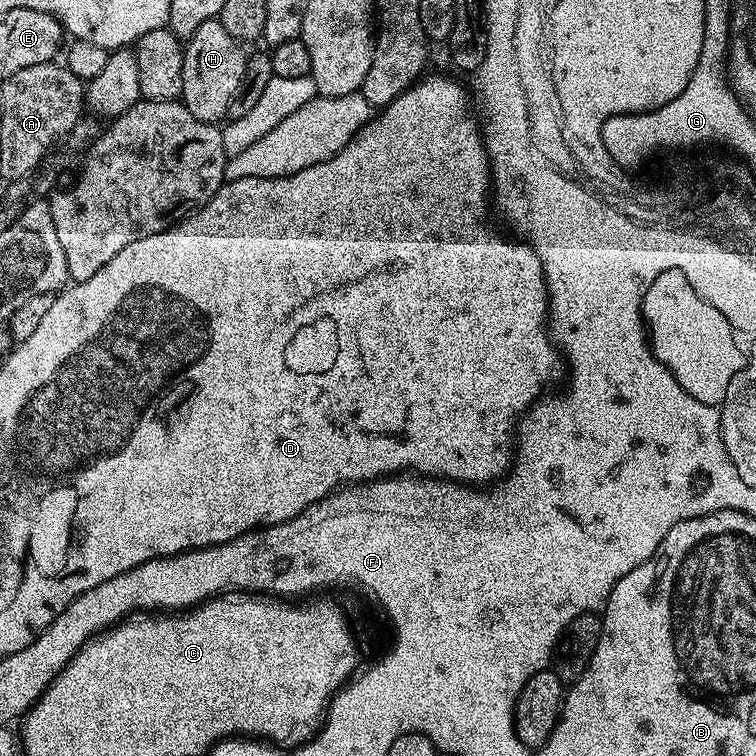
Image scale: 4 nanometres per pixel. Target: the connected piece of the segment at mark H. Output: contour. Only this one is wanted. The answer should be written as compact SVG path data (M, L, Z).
M219 19L202 22L202 26L198 26L184 44L179 99L188 107L190 114L194 114L194 118L219 125L228 115L230 98L234 98L234 90L238 90L247 61L248 56L240 41L226 34L226 26L222 26Z

